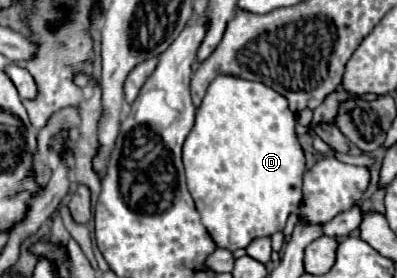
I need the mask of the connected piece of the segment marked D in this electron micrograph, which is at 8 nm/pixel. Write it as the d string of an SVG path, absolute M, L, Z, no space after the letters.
M218 75L210 83L210 87L206 89L206 95L198 107L198 113L196 113L196 123L194 123L192 131L188 133L184 147L182 147L182 161L184 161L184 169L186 169L188 191L196 203L196 211L200 213L200 223L206 227L206 231L212 237L212 241L216 243L216 247L228 249L228 251L246 249L250 245L250 241L254 241L258 237L272 237L274 233L282 231L288 215L298 211L300 199L302 199L302 175L304 175L306 167L304 167L304 151L300 147L294 125L296 125L296 115L288 109L288 101L280 93L276 93L274 89L266 87L264 83L254 83L254 81L246 81L240 77L232 77L232 75Z

